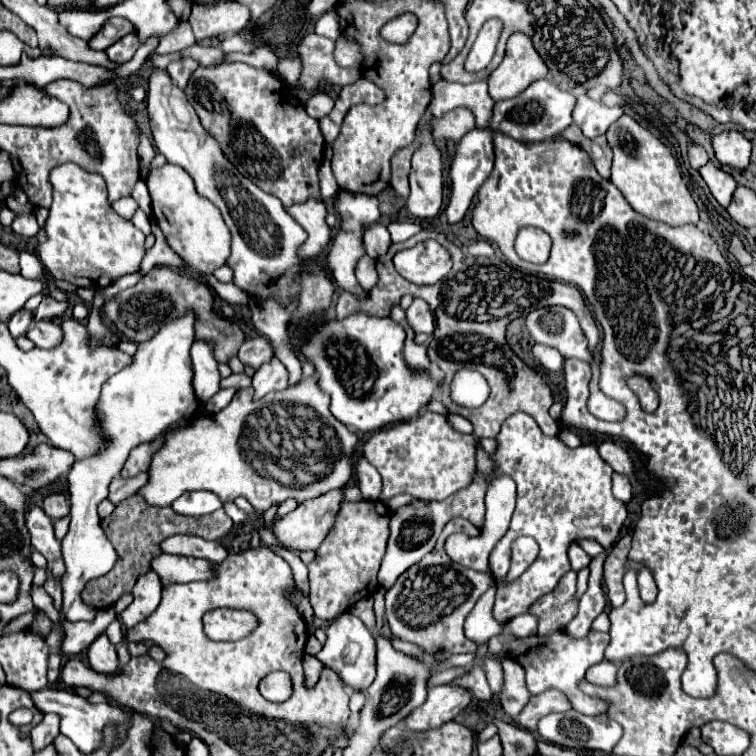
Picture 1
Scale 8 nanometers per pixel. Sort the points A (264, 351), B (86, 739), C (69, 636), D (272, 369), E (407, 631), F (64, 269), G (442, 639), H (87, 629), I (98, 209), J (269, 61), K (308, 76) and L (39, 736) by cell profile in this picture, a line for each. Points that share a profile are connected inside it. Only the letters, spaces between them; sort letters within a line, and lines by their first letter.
A
B
C H
D
E G
F I
J
K
L

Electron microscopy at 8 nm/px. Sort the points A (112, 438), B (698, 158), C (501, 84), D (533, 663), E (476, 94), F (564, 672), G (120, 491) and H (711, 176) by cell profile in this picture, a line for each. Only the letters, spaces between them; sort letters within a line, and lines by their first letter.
A
B
C
D F
E
G
H

